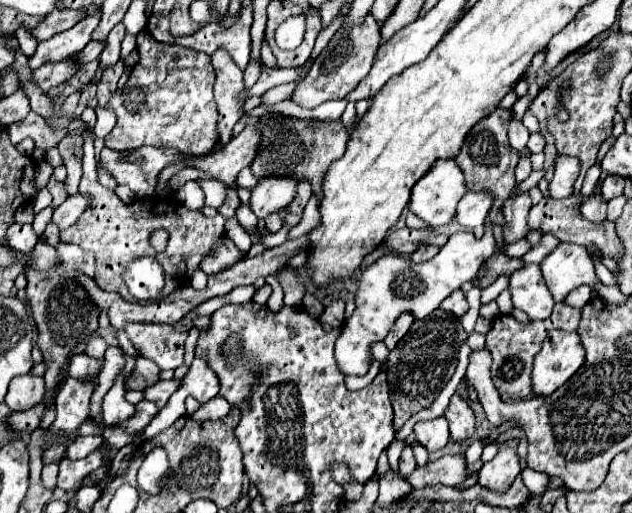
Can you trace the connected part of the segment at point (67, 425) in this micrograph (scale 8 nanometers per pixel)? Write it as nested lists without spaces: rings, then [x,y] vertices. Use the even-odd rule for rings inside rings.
[[[66,379],[64,387],[56,395],[56,421],[50,427],[52,431],[64,431],[72,435],[76,427],[80,427],[88,419],[90,397],[94,393],[96,383],[82,383],[78,379]]]

